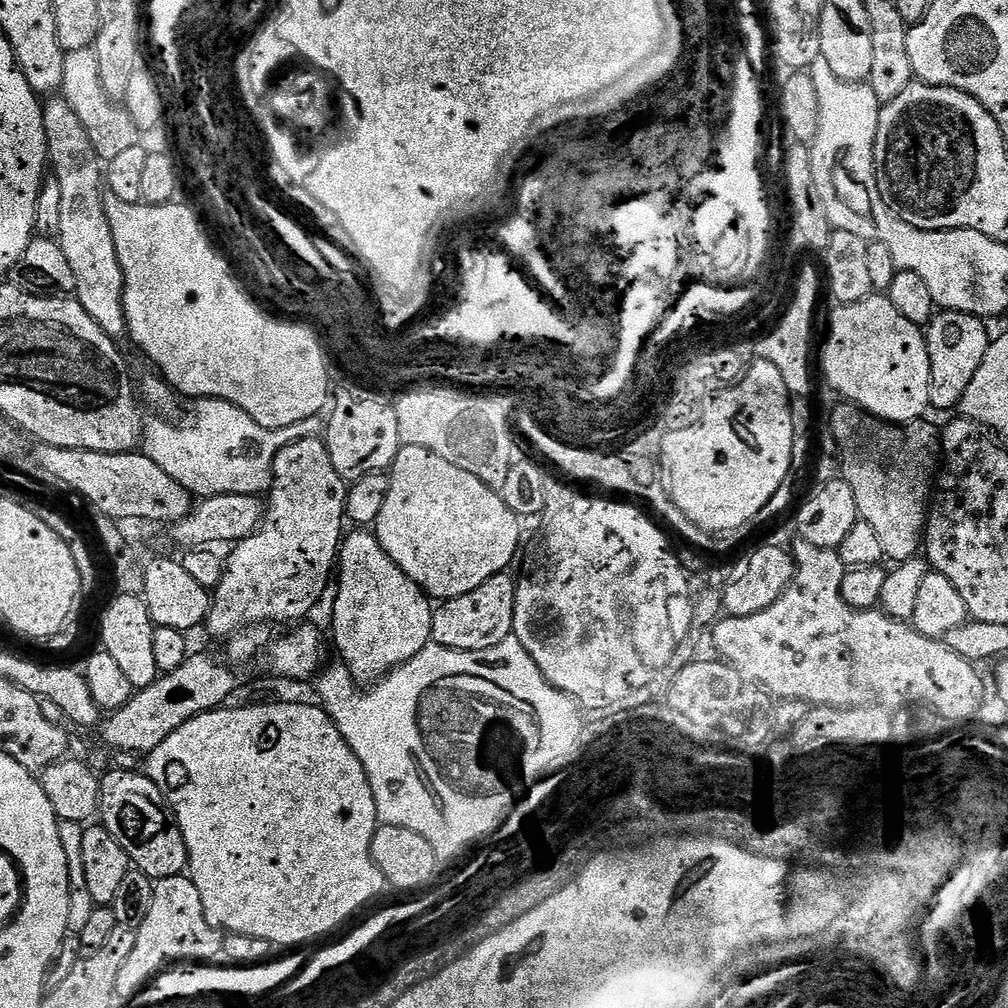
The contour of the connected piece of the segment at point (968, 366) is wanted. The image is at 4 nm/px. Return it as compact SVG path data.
M940 310L926 325L930 354L930 405L933 409L940 412L959 409L966 386L970 386L974 374L978 374L978 366L982 366L982 358L986 358L990 335L984 324L987 323L979 316Z

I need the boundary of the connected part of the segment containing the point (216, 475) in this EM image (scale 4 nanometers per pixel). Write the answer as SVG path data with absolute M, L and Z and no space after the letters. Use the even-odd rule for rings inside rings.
M204 398L199 401L200 404L196 408L196 417L193 418L193 420L188 420L185 422L185 424L172 424L176 422L169 422L167 419L164 418L152 418L156 420L148 420L145 430L144 430L144 435L142 437L142 451L144 455L149 456L154 462L158 462L158 466L162 466L162 470L166 470L166 474L170 474L170 478L174 478L174 482L178 482L182 487L185 488L187 492L192 493L193 497L196 498L207 498L210 496L221 496L222 494L250 494L251 496L260 496L261 494L267 493L269 489L271 489L272 486L272 467L274 466L274 458L278 455L278 453L284 449L286 446L290 446L290 442L298 442L302 438L314 438L315 436L320 436L321 433L325 431L326 424L323 419L321 419L320 416L311 416L310 418L306 418L302 422L298 422L294 426L286 426L285 428L267 428L266 426L258 426L258 422L254 422L254 418L250 418L250 414L246 414L241 408L238 406L234 406L230 402L226 402L225 400L213 400L211 398Z

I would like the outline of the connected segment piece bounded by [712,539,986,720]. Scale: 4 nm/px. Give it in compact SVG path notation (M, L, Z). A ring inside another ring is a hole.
M797 539L796 545L791 545L790 551L792 559L796 562L796 573L792 579L792 585L784 591L782 598L774 602L774 606L766 606L758 614L749 616L729 616L725 615L724 620L716 624L716 629L712 632L712 644L721 652L723 659L731 667L735 668L737 673L743 674L749 681L757 680L768 692L773 692L776 698L780 700L804 700L810 706L827 706L830 708L867 708L869 706L879 706L889 710L897 710L909 705L924 706L929 704L931 711L937 717L945 716L948 720L968 720L977 715L979 707L982 706L986 695L984 680L980 677L981 669L977 665L971 664L962 654L954 654L954 650L948 648L943 639L931 640L929 636L923 636L918 629L913 628L911 623L895 620L883 610L858 610L852 608L842 596L842 582L846 571L839 551L835 548L823 548L822 546L810 546L810 542Z

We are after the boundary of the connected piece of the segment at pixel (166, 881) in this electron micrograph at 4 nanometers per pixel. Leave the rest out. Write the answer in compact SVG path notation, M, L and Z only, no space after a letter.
M181 874L155 881L152 886L150 911L136 929L134 950L130 953L130 958L126 958L122 970L118 970L116 1000L135 1001L136 995L143 988L149 987L169 966L176 966L181 962L215 961L212 959L216 955L219 957L226 947L223 938L225 939L221 929L206 922L206 910L202 910L202 897L198 895L198 886L194 886L191 875Z

